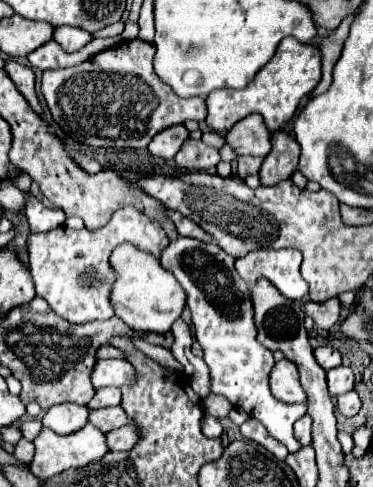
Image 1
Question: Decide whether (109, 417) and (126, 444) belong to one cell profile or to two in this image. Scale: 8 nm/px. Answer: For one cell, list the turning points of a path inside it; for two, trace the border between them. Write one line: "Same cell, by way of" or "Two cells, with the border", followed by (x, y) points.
Two cells, with the border (105, 433), (109, 432), (110, 430), (121, 428), (122, 426), (133, 425)

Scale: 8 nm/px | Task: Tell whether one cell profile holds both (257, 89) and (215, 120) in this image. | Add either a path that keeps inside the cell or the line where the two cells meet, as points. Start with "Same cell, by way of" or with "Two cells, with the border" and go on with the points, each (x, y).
Same cell, by way of (240, 109)

